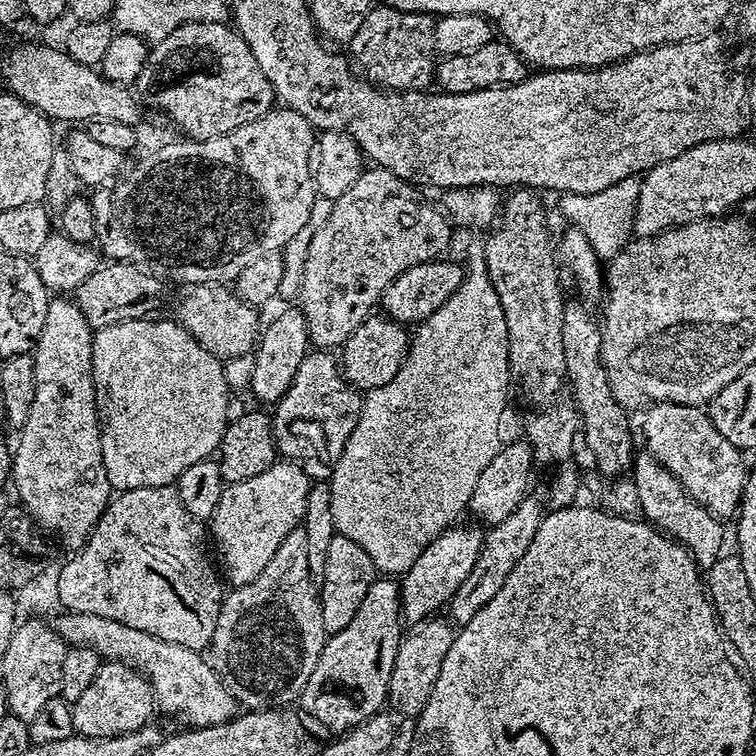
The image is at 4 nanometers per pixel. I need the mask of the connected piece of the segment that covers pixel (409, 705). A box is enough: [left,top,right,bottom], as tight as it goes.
[388,614,457,718]

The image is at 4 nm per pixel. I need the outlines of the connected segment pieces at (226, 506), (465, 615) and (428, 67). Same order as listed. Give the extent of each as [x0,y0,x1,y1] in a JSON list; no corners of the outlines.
[[210,462,310,586],[446,495,546,626],[351,6,434,90]]

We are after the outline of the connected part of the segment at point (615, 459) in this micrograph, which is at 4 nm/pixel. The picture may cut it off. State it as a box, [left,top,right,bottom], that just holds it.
[562,299,634,478]

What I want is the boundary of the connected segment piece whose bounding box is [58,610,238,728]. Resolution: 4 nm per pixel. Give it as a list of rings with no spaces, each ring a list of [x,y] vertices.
[[[65,611],[58,623],[58,631],[72,646],[92,648],[101,658],[113,658],[143,671],[152,686],[155,703],[164,712],[185,720],[192,728],[207,728],[209,724],[224,724],[237,715],[232,692],[220,681],[221,673],[203,660],[197,649],[163,640],[153,632],[94,612]]]

